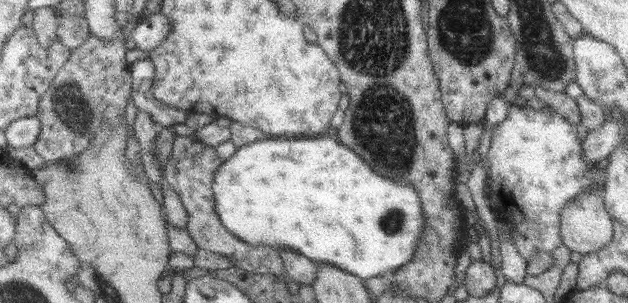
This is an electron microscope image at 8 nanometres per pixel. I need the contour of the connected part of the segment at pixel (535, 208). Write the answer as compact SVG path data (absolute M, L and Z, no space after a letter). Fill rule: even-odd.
M513 104L505 120L492 131L491 147L486 157L489 168L487 168L484 197L494 216L508 223L514 245L528 262L539 251L550 253L563 245L560 228L563 222L560 216L562 208L573 197L578 197L587 189L597 189L601 196L604 192L606 175L604 169L595 168L597 163L589 163L583 157L583 141L577 139L576 126L571 125L547 106L543 106L543 111L537 111L528 105Z

